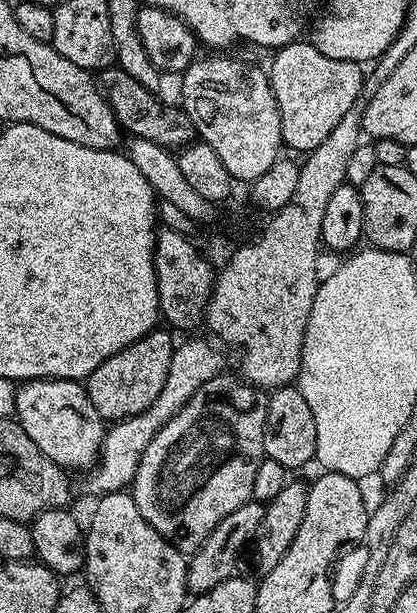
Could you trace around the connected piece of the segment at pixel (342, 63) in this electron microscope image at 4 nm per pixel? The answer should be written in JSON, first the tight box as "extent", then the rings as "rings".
{"extent":[267,42,363,154],"rings":[[[312,42],[301,43],[284,44],[276,49],[267,75],[279,106],[282,145],[286,149],[294,148],[300,154],[308,154],[327,138],[327,134],[331,134],[331,130],[335,130],[337,123],[343,122],[343,114],[362,99],[363,72],[361,76],[362,65],[356,60],[327,58],[327,54],[319,54]]]}

